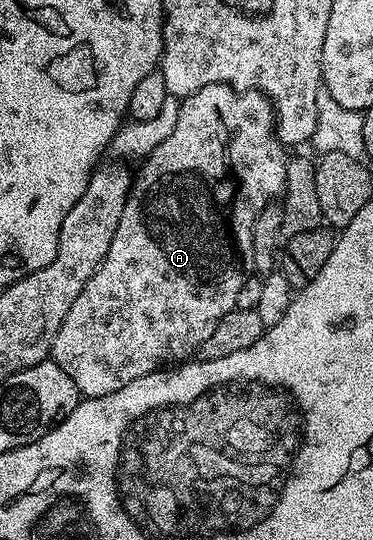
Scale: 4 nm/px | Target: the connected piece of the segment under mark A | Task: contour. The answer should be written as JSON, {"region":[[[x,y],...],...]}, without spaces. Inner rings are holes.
{"region":[[[207,84],[207,88],[199,88],[199,92],[180,99],[180,103],[175,132],[171,132],[171,136],[167,136],[163,144],[144,155],[145,170],[139,171],[138,174],[136,171],[132,179],[129,195],[115,228],[115,236],[111,240],[111,248],[107,248],[107,256],[97,266],[89,282],[83,284],[83,292],[75,296],[75,304],[71,304],[67,316],[63,316],[63,324],[53,341],[51,361],[59,364],[59,368],[63,368],[63,372],[67,372],[71,380],[75,380],[75,388],[85,398],[98,398],[111,392],[119,392],[123,384],[131,384],[131,380],[139,376],[154,374],[170,364],[181,364],[194,357],[203,340],[207,340],[207,336],[215,332],[215,324],[219,324],[219,320],[227,316],[227,312],[237,309],[239,288],[243,288],[246,278],[250,277],[253,264],[251,228],[259,212],[263,212],[263,208],[274,200],[280,199],[285,192],[289,158],[286,147],[277,136],[273,104],[264,94],[258,90],[236,90],[227,84]]]}

